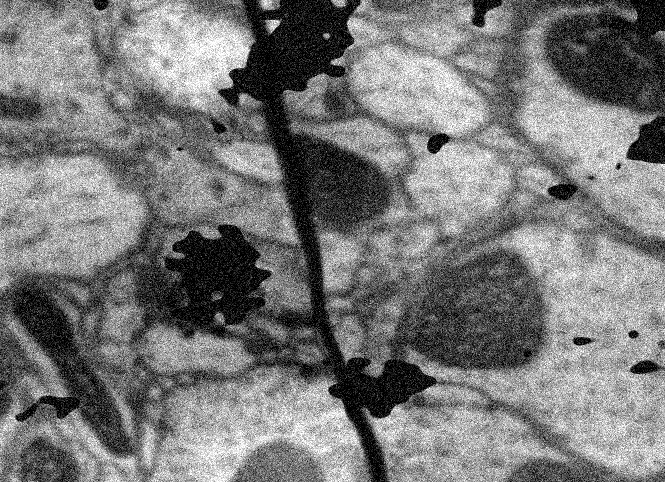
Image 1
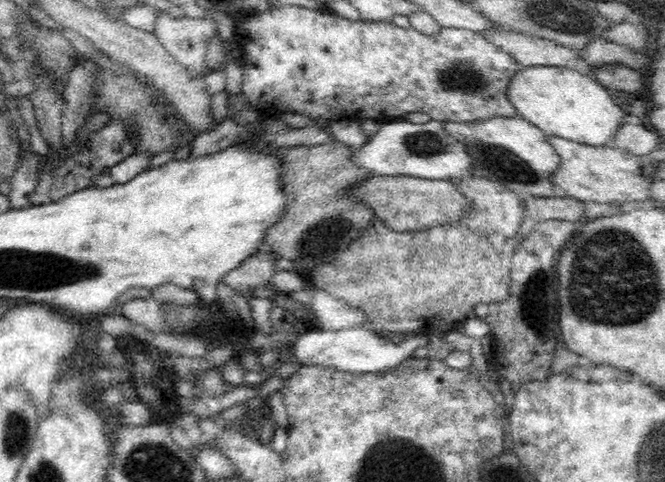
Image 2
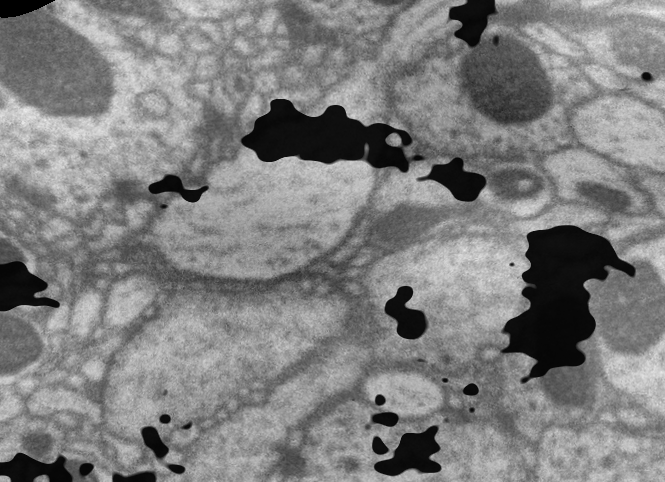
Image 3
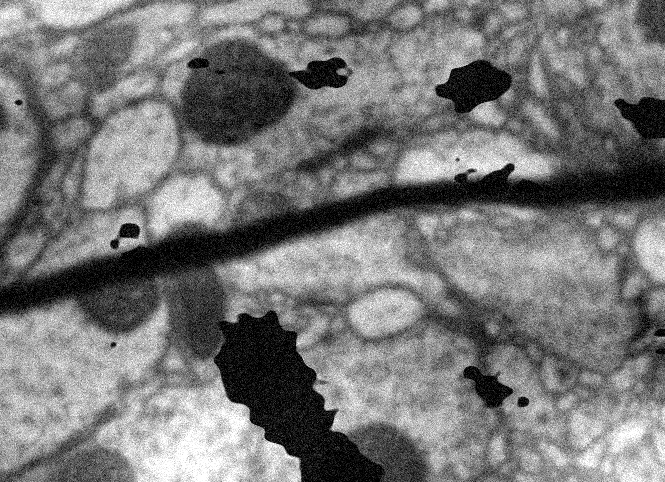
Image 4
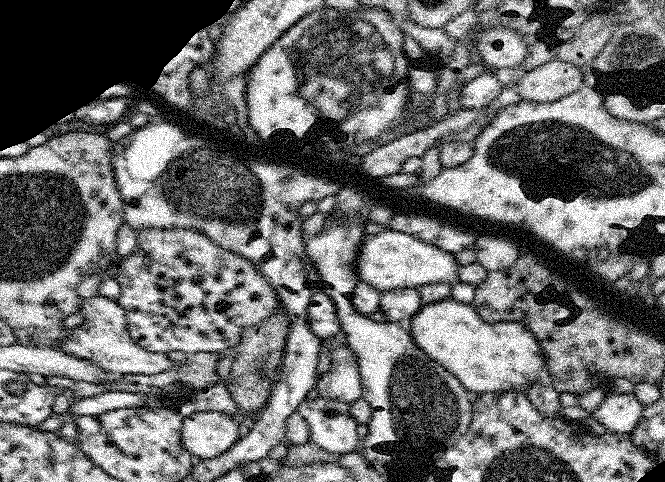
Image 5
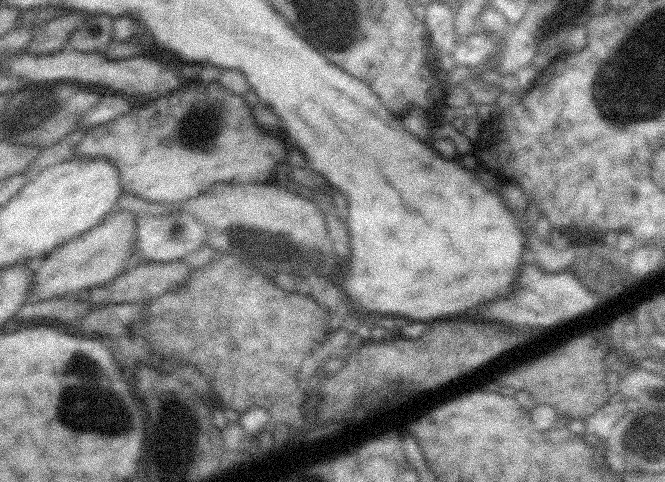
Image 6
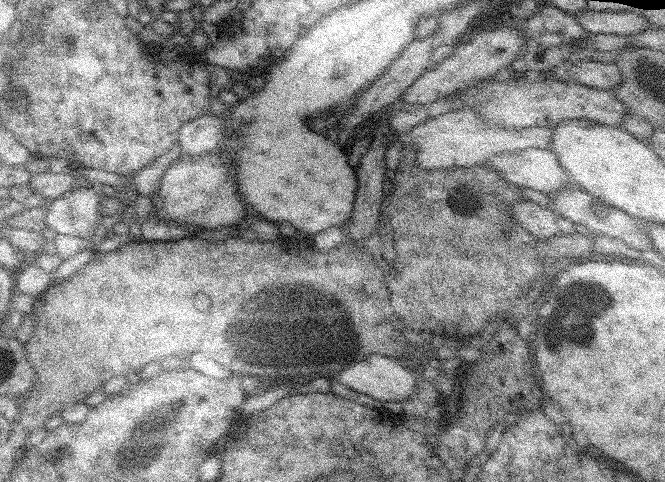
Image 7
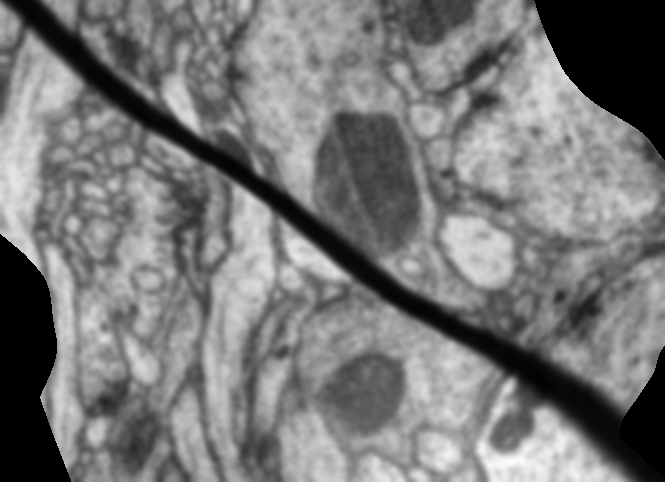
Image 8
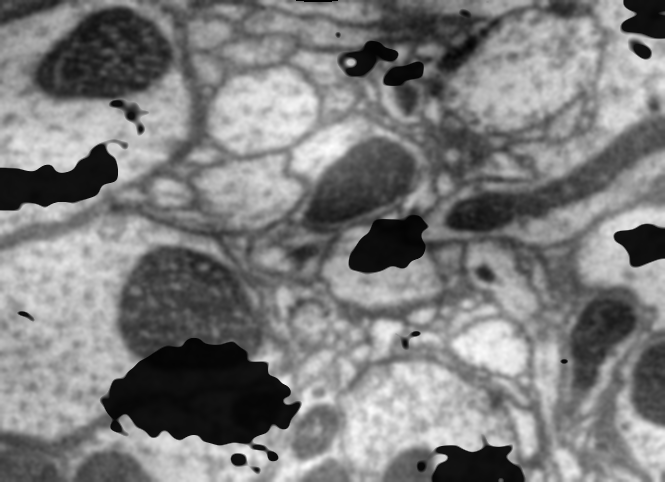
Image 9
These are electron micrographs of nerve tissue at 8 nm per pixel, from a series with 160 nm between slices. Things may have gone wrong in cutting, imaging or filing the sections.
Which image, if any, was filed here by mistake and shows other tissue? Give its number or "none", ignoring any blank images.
5

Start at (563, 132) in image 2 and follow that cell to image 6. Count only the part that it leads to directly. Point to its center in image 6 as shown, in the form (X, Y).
(57, 203)

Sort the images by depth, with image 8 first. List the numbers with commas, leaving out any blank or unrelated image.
8, 7, 6, 3, 4, 2, 1, 9

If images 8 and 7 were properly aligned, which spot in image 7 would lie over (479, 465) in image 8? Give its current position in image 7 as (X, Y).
(600, 265)

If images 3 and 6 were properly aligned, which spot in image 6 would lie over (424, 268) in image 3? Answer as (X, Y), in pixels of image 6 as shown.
(308, 321)

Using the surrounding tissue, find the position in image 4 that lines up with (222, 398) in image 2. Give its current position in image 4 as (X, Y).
(535, 341)

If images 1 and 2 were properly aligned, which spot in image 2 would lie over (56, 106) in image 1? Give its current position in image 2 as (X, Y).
(149, 122)

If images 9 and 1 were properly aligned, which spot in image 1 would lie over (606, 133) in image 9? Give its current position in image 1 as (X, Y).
(89, 112)

